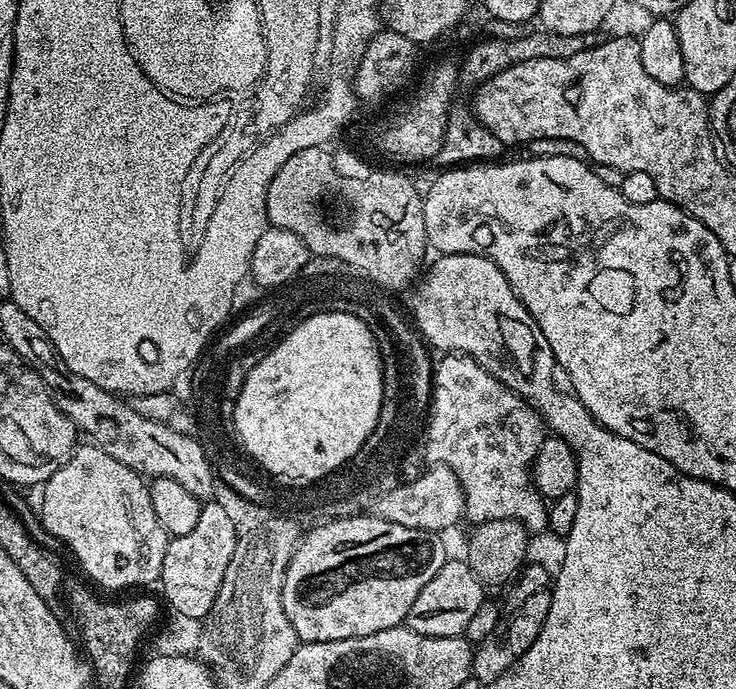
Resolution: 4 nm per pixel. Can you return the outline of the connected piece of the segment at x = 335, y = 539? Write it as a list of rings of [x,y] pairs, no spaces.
[[[360,515],[317,523],[303,533],[282,582],[282,606],[290,626],[304,642],[330,642],[401,627],[408,619],[410,606],[414,606],[416,593],[442,570],[446,553],[440,540],[437,533],[410,530],[410,526],[398,526],[398,522],[386,522],[380,516]]]

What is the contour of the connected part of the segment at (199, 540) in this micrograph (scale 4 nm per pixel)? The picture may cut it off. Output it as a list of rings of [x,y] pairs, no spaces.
[[[215,502],[201,503],[194,530],[171,537],[166,558],[162,558],[158,588],[164,591],[163,599],[166,604],[168,599],[167,607],[171,611],[203,621],[214,606],[214,598],[218,598],[218,586],[222,586],[222,578],[226,578],[226,566],[230,566],[230,558],[234,558],[237,539],[234,521],[222,506]]]

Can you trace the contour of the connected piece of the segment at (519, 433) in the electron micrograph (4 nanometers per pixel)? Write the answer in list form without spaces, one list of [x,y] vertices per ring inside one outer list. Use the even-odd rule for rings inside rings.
[[[444,354],[435,361],[432,374],[430,414],[433,417],[431,457],[448,461],[455,468],[464,491],[464,516],[469,525],[492,519],[514,519],[524,524],[529,534],[543,532],[548,526],[546,501],[532,485],[532,463],[542,446],[546,425],[535,410],[514,390],[494,378],[474,358]]]

